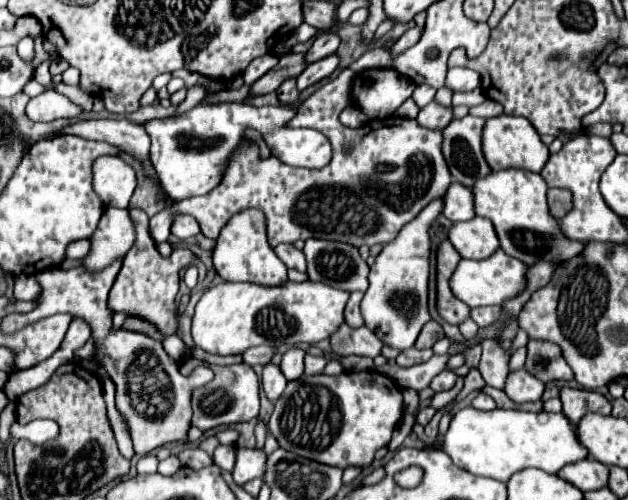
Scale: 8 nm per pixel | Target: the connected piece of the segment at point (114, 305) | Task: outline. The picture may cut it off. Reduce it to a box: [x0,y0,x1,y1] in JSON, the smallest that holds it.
[107,209,195,337]

